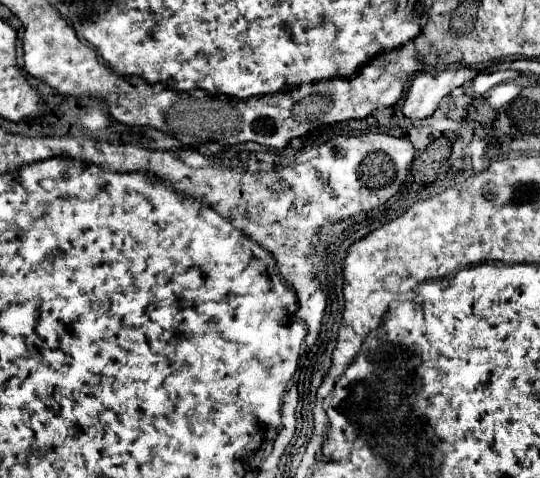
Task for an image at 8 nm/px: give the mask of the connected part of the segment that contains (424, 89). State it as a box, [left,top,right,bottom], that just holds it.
[404,67,476,119]

